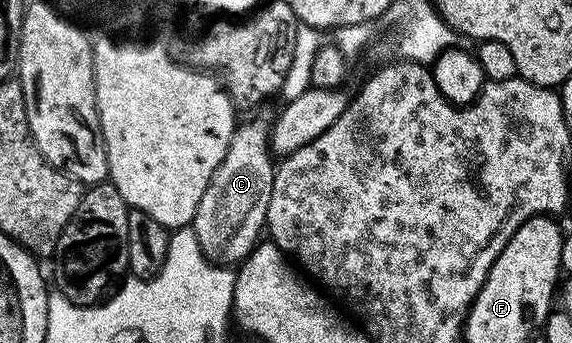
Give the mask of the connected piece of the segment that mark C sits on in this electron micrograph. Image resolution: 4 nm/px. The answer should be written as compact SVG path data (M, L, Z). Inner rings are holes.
M242 122L233 133L233 140L211 181L207 185L207 193L203 193L203 201L199 201L199 209L195 209L195 217L192 221L192 229L203 253L213 263L222 265L237 265L242 259L246 259L252 253L259 236L265 227L267 217L267 205L271 201L271 189L273 188L273 172L275 159L271 154L269 145L270 128L261 123Z

